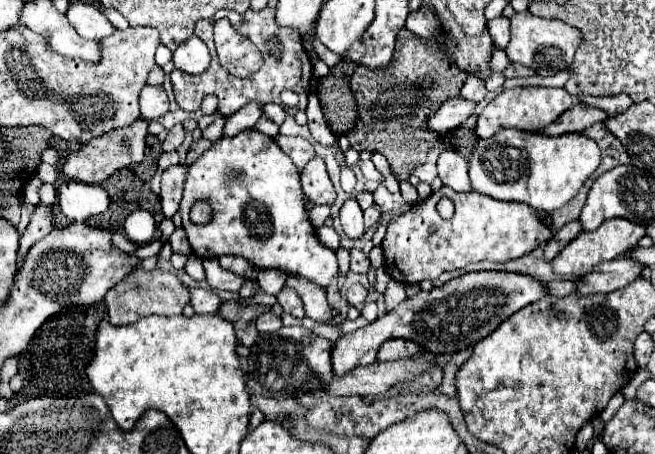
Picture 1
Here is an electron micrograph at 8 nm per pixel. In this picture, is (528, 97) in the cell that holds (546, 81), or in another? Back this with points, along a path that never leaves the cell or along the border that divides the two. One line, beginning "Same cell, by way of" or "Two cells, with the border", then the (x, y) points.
Two cells, with the border (505, 90), (508, 90), (508, 88), (516, 87), (526, 88), (526, 86), (535, 86), (543, 88), (564, 88)

